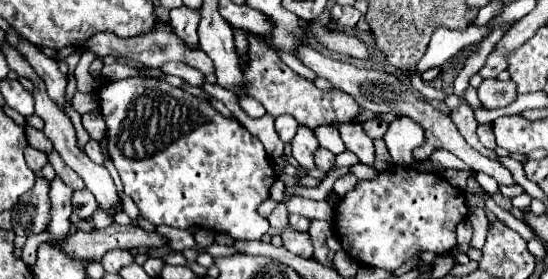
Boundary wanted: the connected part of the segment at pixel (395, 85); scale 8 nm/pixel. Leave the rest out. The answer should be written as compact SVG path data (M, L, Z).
M309 44L297 46L297 48L295 48L295 54L297 54L297 58L301 60L301 64L305 64L305 66L307 66L309 70L313 70L317 76L329 80L335 88L341 88L343 92L351 94L351 96L357 100L357 104L359 104L361 108L371 110L371 112L381 112L381 114L389 114L389 112L391 112L391 114L399 114L399 116L409 116L411 120L415 120L417 124L421 124L421 128L425 130L427 140L425 140L425 144L423 144L421 148L413 150L413 158L415 158L417 162L427 160L427 158L431 156L431 152L443 148L443 150L453 152L457 158L461 158L471 170L475 170L475 172L485 172L485 174L493 176L499 184L509 184L509 186L515 184L511 172L509 172L503 164L481 156L477 150L473 150L473 148L463 140L463 136L459 134L459 130L457 130L457 126L453 124L453 120L449 118L449 114L445 114L445 112L433 108L427 100L417 98L417 96L411 92L411 88L405 86L397 76L393 76L393 74L389 74L389 72L383 72L383 70L355 68L355 66L351 66L351 64L347 64L347 62L339 62L339 60L333 60L333 58L329 58L329 56L323 56L321 52L313 50Z

